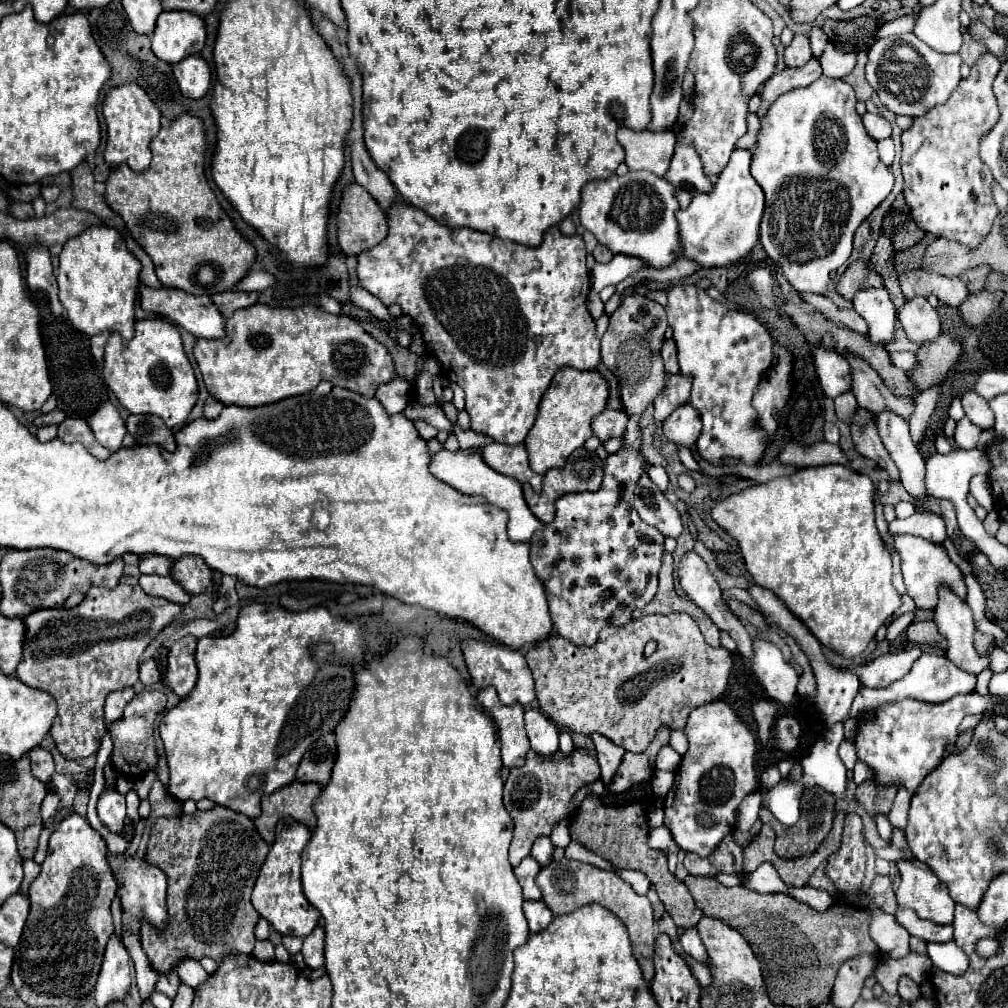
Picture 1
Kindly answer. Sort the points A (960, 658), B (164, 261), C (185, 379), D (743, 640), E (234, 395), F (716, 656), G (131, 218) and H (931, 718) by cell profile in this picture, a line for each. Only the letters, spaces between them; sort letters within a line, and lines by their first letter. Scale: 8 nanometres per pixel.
A
B G
C
D
E
F
H

